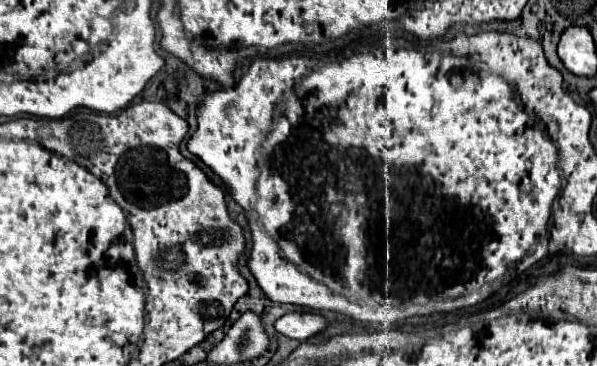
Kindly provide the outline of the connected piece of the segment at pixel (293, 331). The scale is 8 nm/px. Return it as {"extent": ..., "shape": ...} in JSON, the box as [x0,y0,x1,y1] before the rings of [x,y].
{"extent":[275,312,325,340],"shape":[[[287,312],[275,322],[277,332],[295,338],[295,340],[307,340],[309,336],[321,332],[325,328],[325,318],[317,312]]]}

